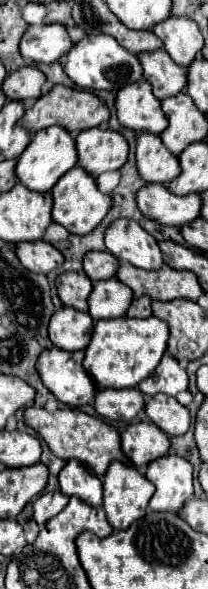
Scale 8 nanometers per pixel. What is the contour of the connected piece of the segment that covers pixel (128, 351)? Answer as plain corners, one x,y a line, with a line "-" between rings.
107,318
97,320
93,338
85,348
85,370
93,376
99,388
135,388
141,380
155,372
161,356
167,350
169,326
163,320
151,318

